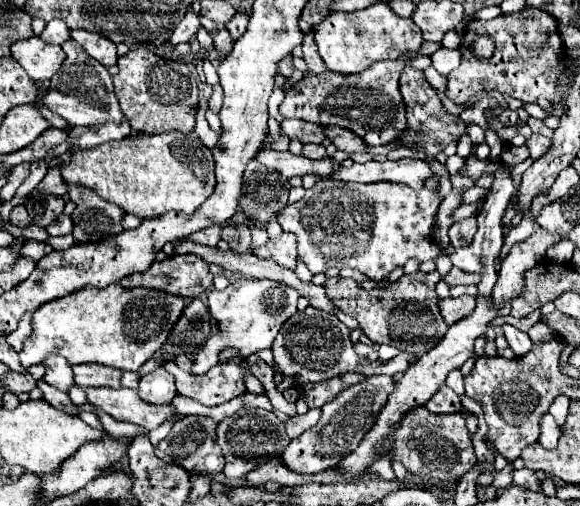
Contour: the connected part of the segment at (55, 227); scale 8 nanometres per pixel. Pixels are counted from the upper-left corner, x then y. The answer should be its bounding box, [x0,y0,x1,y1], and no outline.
[46,215,72,235]

